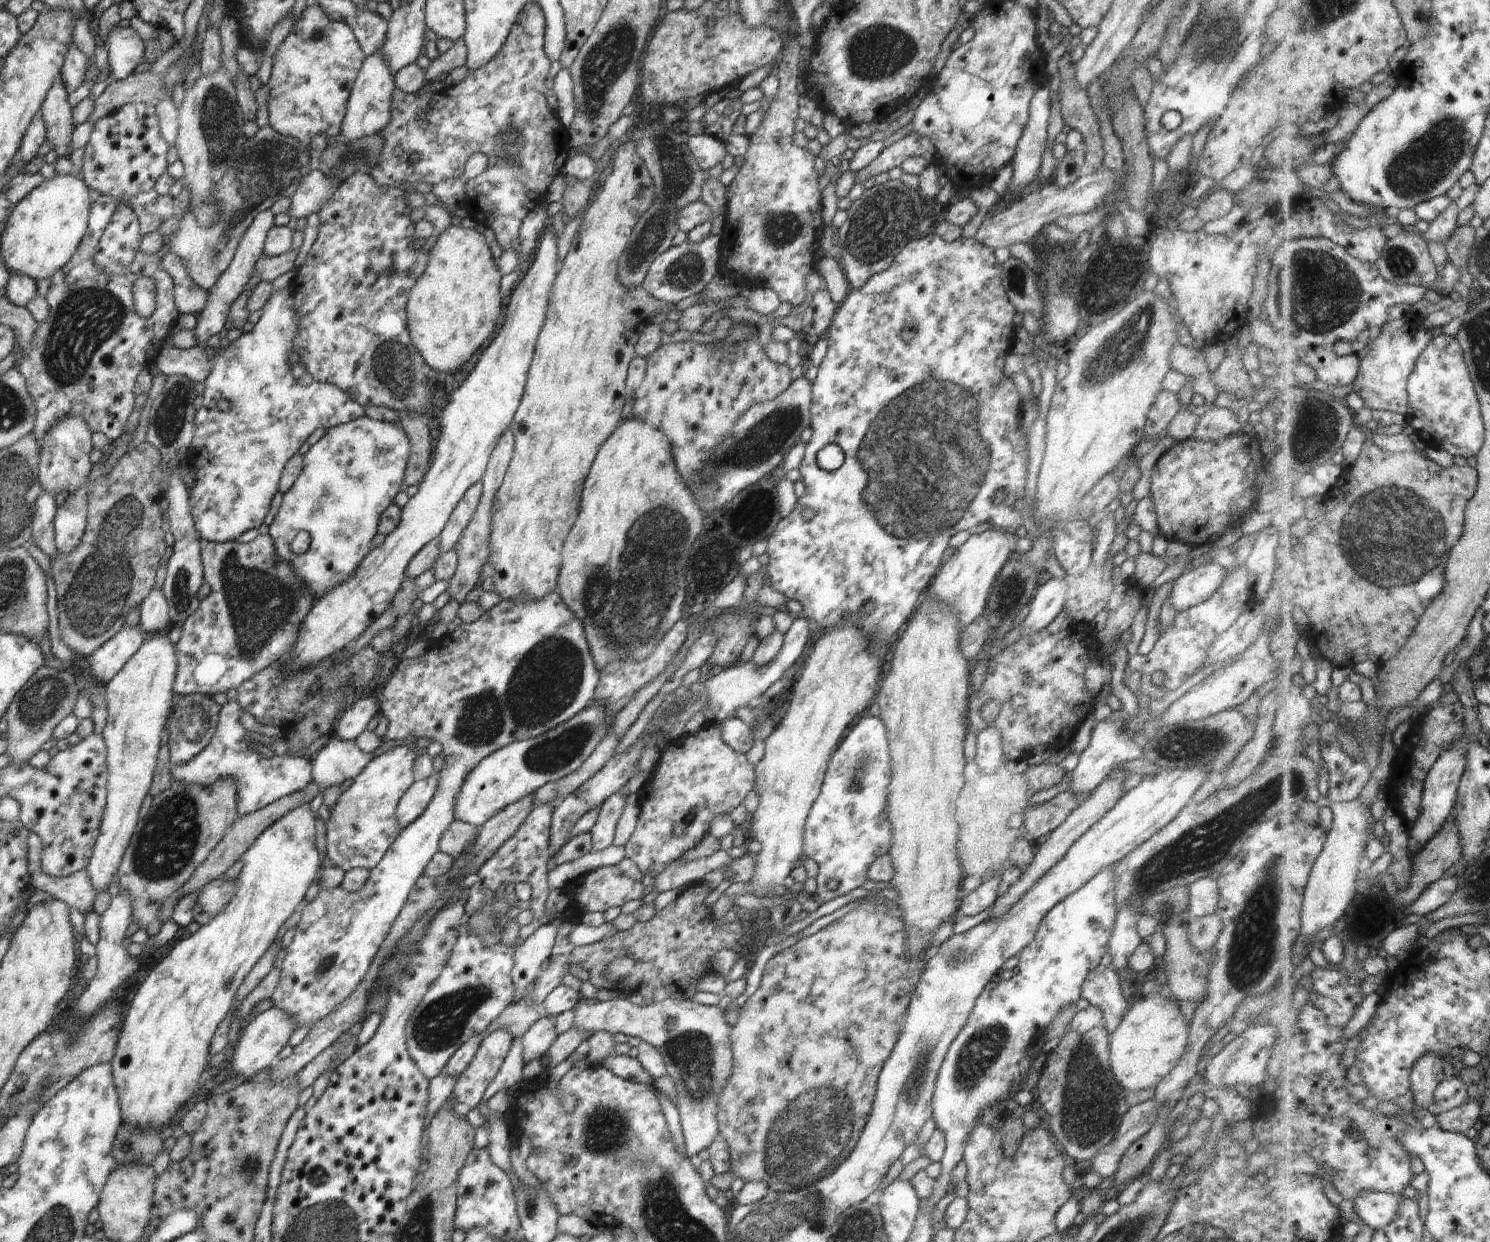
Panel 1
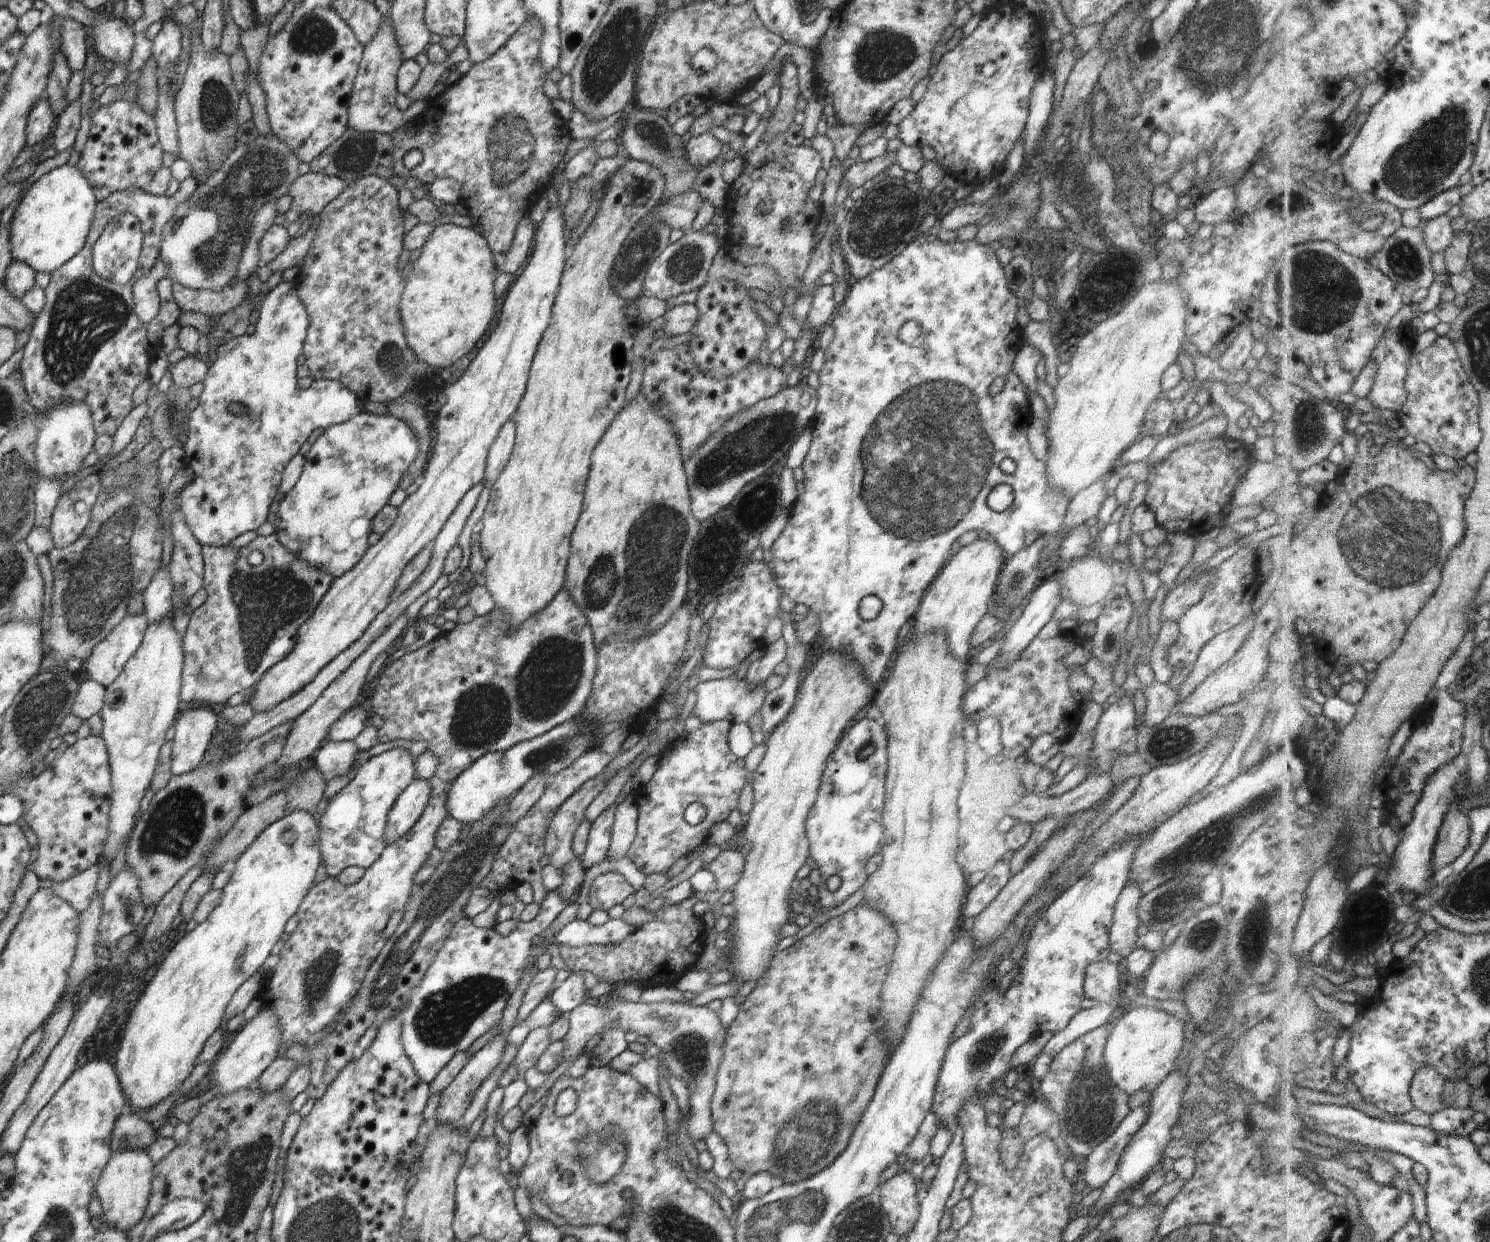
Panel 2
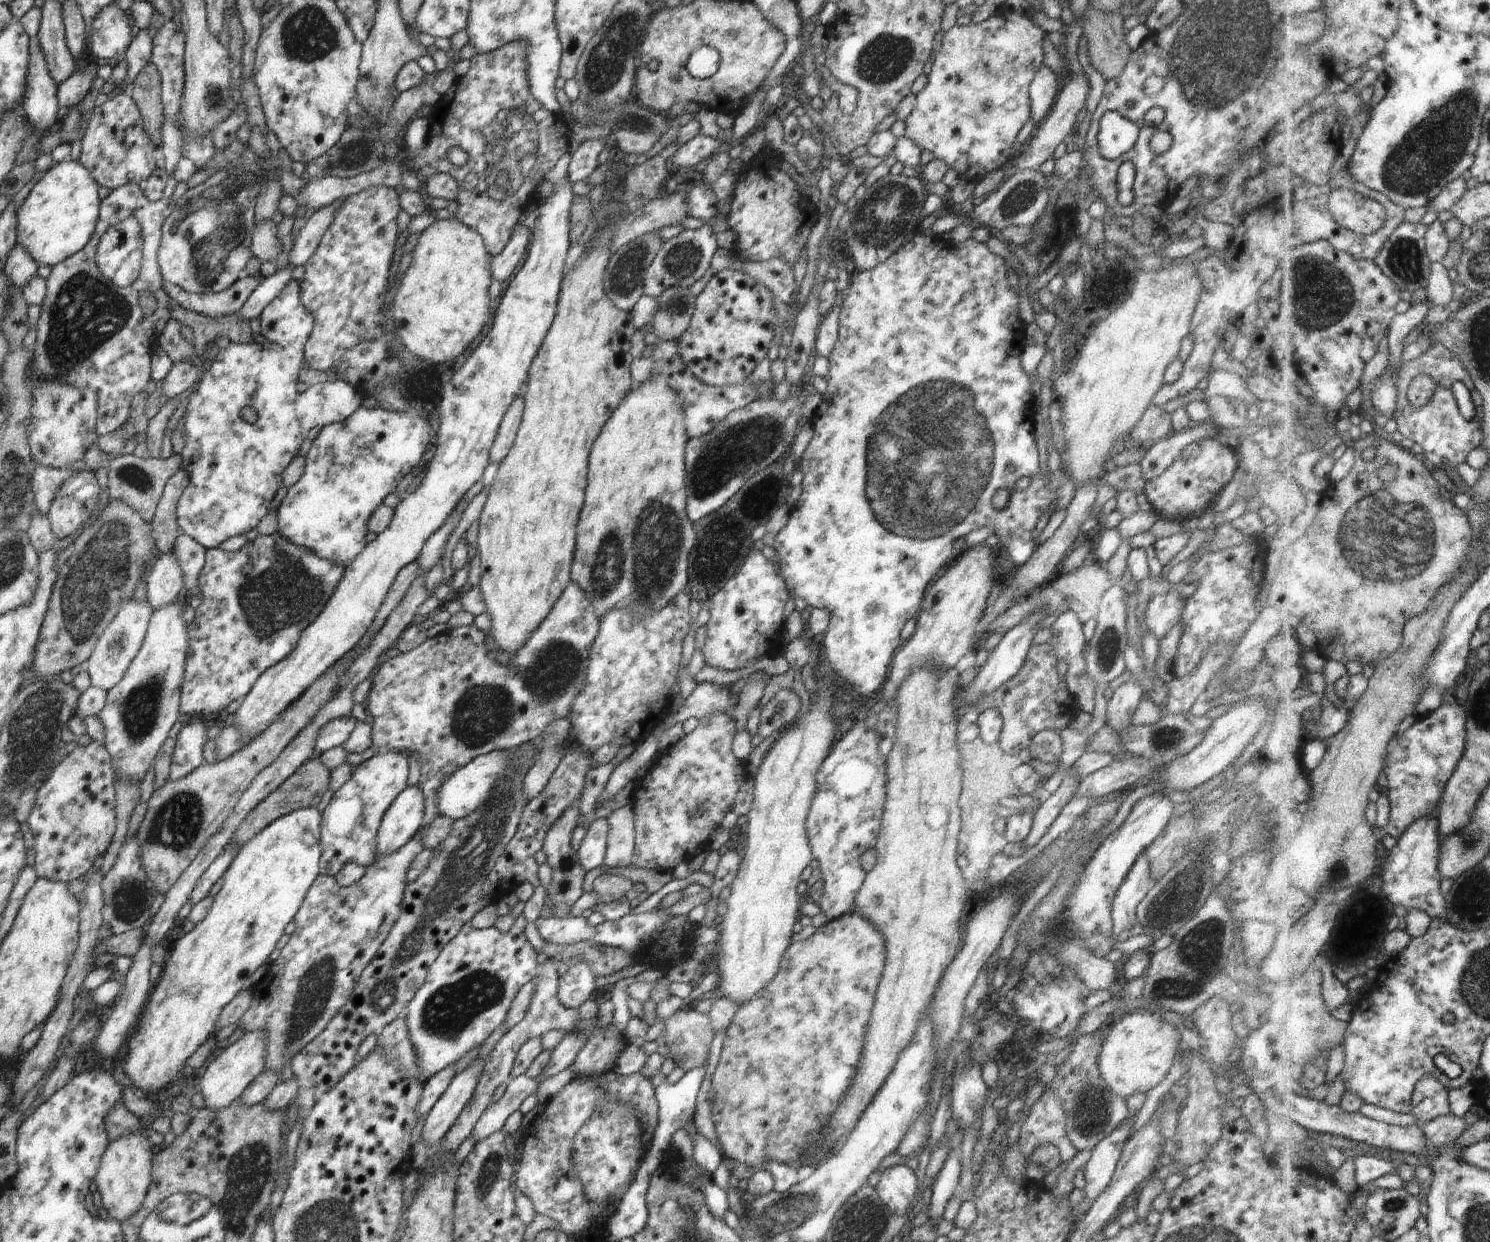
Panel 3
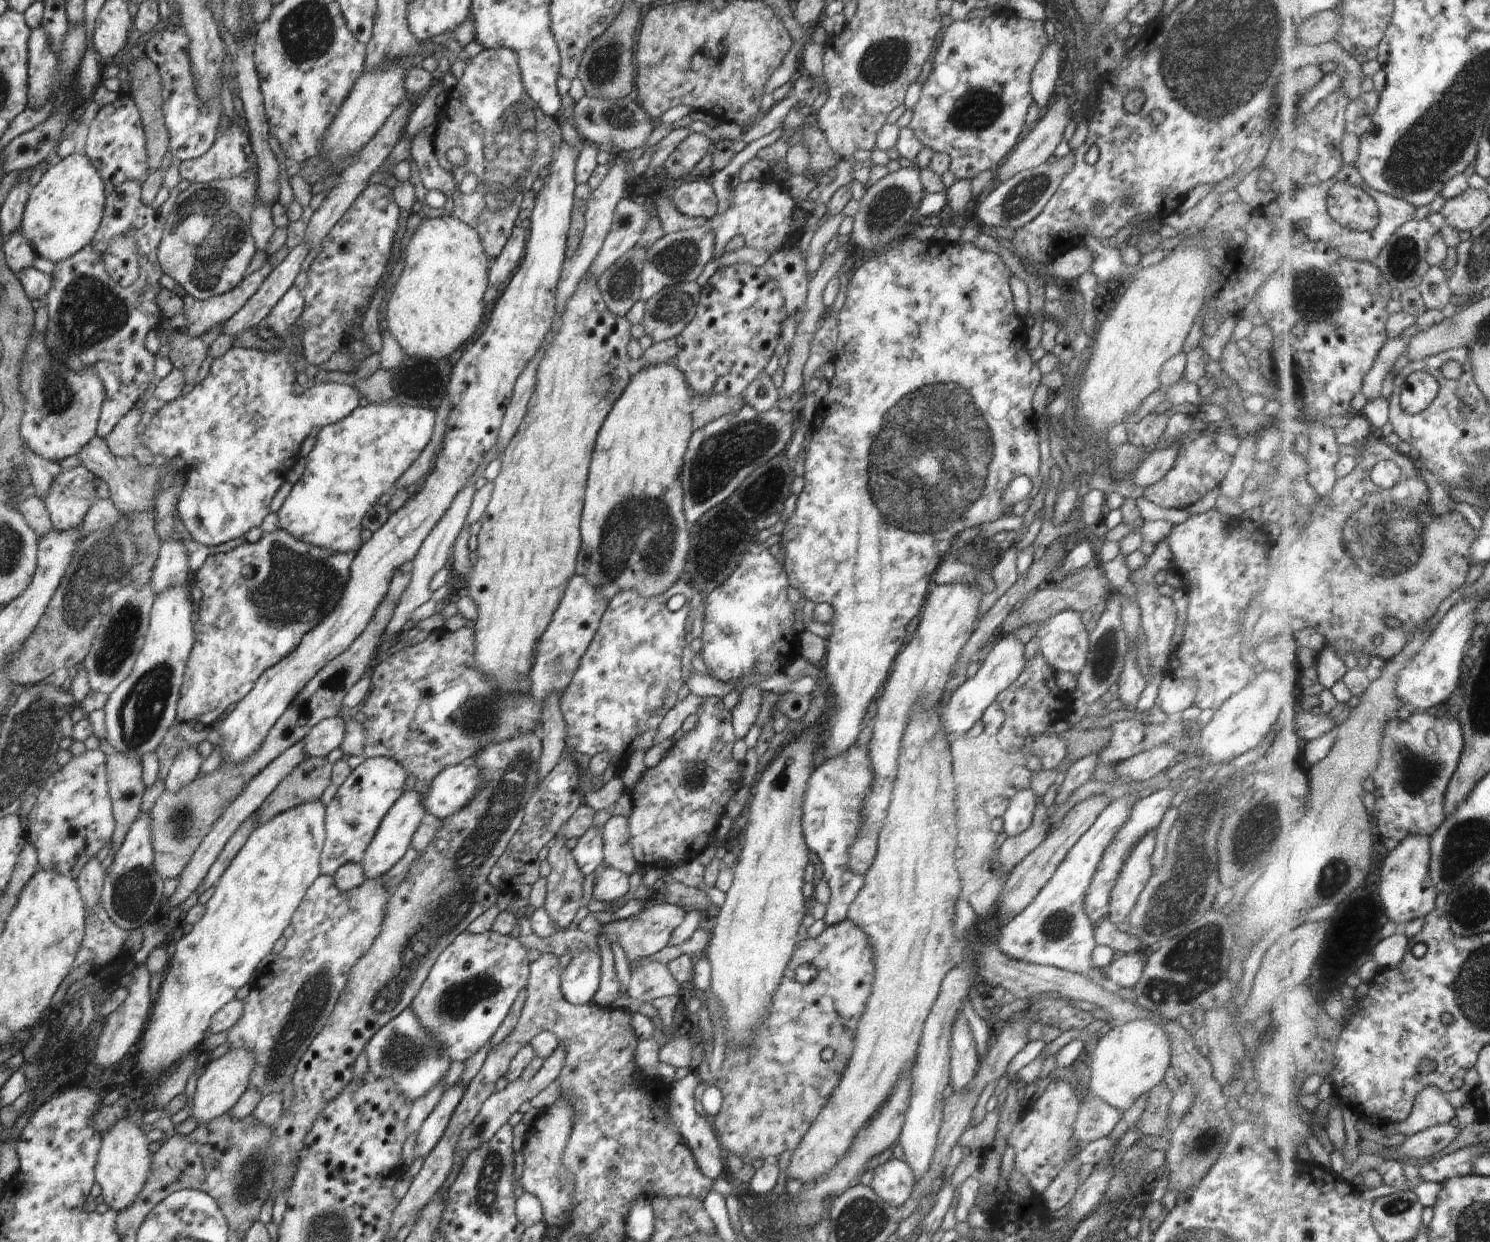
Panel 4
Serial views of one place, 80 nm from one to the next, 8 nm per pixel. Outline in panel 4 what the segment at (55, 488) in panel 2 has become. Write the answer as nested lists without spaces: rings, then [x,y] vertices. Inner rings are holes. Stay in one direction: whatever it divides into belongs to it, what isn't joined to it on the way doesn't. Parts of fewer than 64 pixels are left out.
[[[25,444],[25,459],[31,476],[31,485],[37,497],[42,500],[50,490],[50,485],[62,470],[57,462],[39,457]]]

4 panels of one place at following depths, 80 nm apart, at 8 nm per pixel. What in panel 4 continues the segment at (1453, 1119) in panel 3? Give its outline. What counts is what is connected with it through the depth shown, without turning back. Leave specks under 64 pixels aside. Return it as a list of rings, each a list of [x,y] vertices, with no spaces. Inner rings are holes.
[[[1442,1123],[1433,1126],[1432,1128],[1423,1130],[1422,1132],[1410,1135],[1407,1141],[1398,1147],[1401,1155],[1410,1158],[1426,1158],[1428,1156],[1434,1156],[1434,1154],[1440,1154],[1444,1152],[1460,1134],[1461,1129],[1450,1123]]]

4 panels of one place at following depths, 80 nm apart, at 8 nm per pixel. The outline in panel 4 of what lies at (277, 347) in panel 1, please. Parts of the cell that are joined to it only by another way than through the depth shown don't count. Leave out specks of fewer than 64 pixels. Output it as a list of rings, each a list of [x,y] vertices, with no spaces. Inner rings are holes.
[[[292,285],[282,298],[270,309],[270,312],[264,318],[263,324],[270,330],[273,331],[277,336],[277,342],[275,342],[275,348],[271,351],[264,351],[260,349],[246,348],[246,347],[230,347],[227,352],[217,359],[214,359],[210,370],[204,380],[197,386],[189,391],[187,394],[182,394],[183,397],[178,397],[172,402],[168,402],[165,406],[159,410],[158,413],[152,418],[151,424],[146,428],[140,427],[139,440],[142,445],[148,447],[155,458],[158,461],[167,460],[167,458],[175,457],[177,454],[185,460],[185,485],[183,486],[182,492],[179,494],[178,502],[176,503],[176,512],[178,518],[182,521],[182,524],[188,530],[191,538],[196,542],[203,544],[204,546],[218,546],[222,542],[228,542],[233,538],[238,538],[243,534],[246,534],[250,528],[256,528],[260,526],[266,515],[270,513],[270,503],[272,498],[278,489],[286,481],[288,471],[296,464],[301,458],[300,456],[300,445],[314,426],[326,426],[333,425],[340,422],[343,418],[346,418],[349,414],[352,414],[353,410],[356,410],[360,406],[360,393],[352,385],[345,385],[335,382],[325,382],[317,385],[310,385],[309,388],[301,395],[294,393],[294,383],[296,382],[296,368],[293,362],[298,360],[298,356],[301,354],[301,339],[305,330],[300,324],[301,316],[304,306],[304,299],[300,290],[296,285]]]

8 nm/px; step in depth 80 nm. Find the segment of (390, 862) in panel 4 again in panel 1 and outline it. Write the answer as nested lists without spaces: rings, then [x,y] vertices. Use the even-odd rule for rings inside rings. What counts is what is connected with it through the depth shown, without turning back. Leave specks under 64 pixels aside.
[[[434,771],[428,778],[414,781],[400,798],[396,813],[399,818],[400,830],[424,814],[426,807],[436,794],[439,774],[439,772]]]

